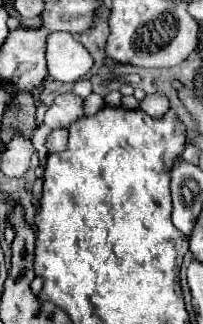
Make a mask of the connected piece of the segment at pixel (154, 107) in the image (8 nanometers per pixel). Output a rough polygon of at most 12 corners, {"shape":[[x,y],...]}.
{"shape":[[150,94],[140,108],[154,118],[168,110],[170,102],[164,94]]}

